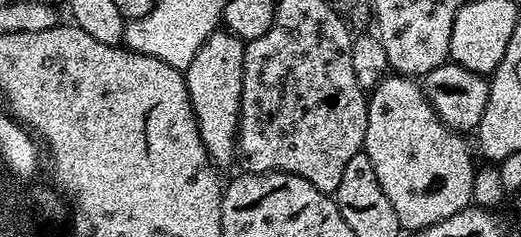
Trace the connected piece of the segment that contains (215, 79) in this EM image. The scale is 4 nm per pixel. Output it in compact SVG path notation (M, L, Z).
M216 28L208 35L202 48L198 48L188 69L183 71L200 138L208 150L208 157L217 163L226 161L232 150L234 154L240 96L244 87L244 47L245 43L237 35L227 29Z

